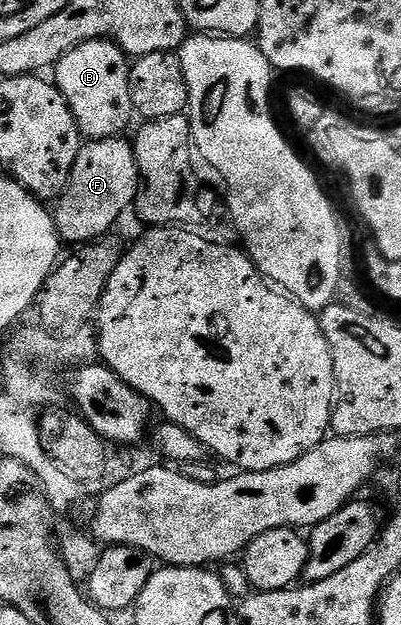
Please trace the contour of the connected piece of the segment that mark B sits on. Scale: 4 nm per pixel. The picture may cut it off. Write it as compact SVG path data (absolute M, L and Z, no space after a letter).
M106 38L88 40L72 48L52 67L52 81L64 100L68 100L68 108L72 108L83 139L117 138L125 131L122 129L130 118L135 117L130 95L130 68L128 55Z

